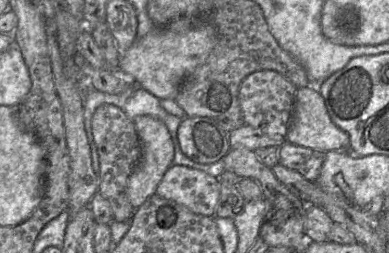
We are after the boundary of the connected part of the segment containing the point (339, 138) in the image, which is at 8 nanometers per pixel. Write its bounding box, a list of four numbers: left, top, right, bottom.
[286,87,350,152]

